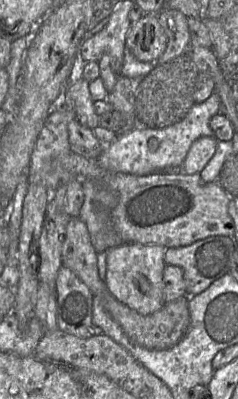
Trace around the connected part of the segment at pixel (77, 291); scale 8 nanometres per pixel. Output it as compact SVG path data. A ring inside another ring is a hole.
M63 265L57 274L55 296L58 329L84 339L103 333L92 322L91 291L74 272Z

